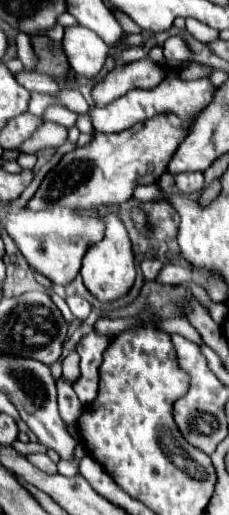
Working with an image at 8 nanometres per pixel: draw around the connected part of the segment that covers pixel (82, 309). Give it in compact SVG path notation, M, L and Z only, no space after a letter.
M69 296L67 304L69 304L69 308L77 320L85 320L91 312L91 304L87 300L83 300L81 296Z

